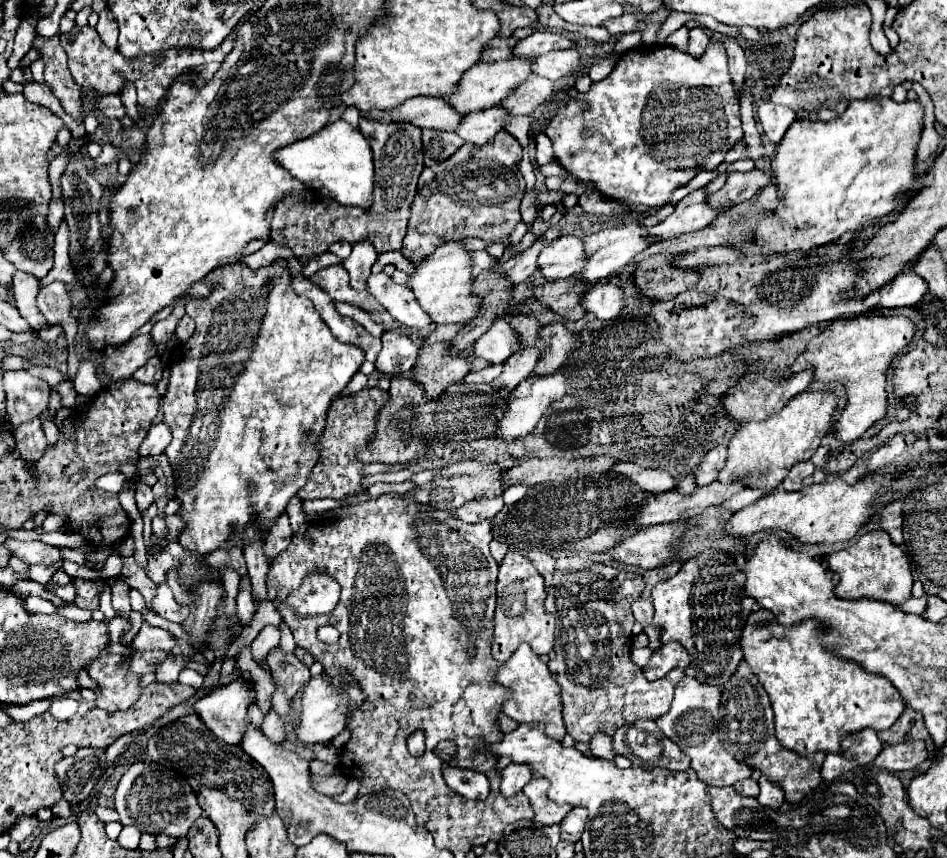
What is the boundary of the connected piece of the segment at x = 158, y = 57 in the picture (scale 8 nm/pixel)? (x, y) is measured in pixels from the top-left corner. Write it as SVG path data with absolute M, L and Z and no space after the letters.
M73 26L71 32L59 34L59 38L61 38L61 46L69 56L71 76L75 84L79 84L83 94L87 92L121 94L125 84L133 84L139 94L139 104L147 110L153 110L159 104L159 100L165 96L167 88L181 74L181 70L183 72L193 70L193 56L181 58L181 50L169 50L169 52L159 52L155 56L141 56L139 60L127 60L125 56L119 54L119 50L111 52L103 44L97 30L91 26L83 26L83 28Z

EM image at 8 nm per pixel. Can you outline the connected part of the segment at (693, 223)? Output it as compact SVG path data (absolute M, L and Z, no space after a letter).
M695 190L687 198L683 198L675 206L675 212L669 214L661 224L649 228L649 232L657 240L667 240L679 234L697 232L707 224L711 224L717 216L719 216L719 210L713 210L707 206L703 190Z

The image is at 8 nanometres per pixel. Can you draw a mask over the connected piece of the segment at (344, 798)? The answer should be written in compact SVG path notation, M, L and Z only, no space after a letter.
M350 778L345 791L340 795L335 796L334 800L342 804L348 803L357 797L359 788L359 781L356 778Z

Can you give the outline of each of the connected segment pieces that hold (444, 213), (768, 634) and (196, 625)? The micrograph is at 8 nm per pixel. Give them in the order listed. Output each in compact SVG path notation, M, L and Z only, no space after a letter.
M499 130L485 146L463 144L451 160L423 168L401 254L407 260L423 260L431 250L451 238L501 242L511 236L521 222L519 206L525 194L525 180L519 172L521 156L521 144L505 130Z
M759 608L753 610L747 618L747 624L741 634L741 650L743 660L751 666L753 674L759 678L761 686L769 694L773 712L775 712L775 728L777 728L777 740L783 748L791 752L799 752L801 756L809 756L815 752L841 752L841 736L855 734L865 728L873 730L887 730L895 724L895 720L905 710L903 698L899 690L885 678L865 672L855 662L847 662L841 658L835 658L821 646L819 626L815 620L805 620L795 626L781 626L775 616Z
M171 568L167 572L167 584L175 594L175 600L183 606L189 606L191 612L187 620L181 624L185 634L191 636L191 648L193 652L199 652L207 662L215 660L215 654L211 650L211 638L209 632L213 630L215 618L219 616L219 604L223 598L221 582L203 582L195 588L195 592L185 592L179 584L177 568Z

